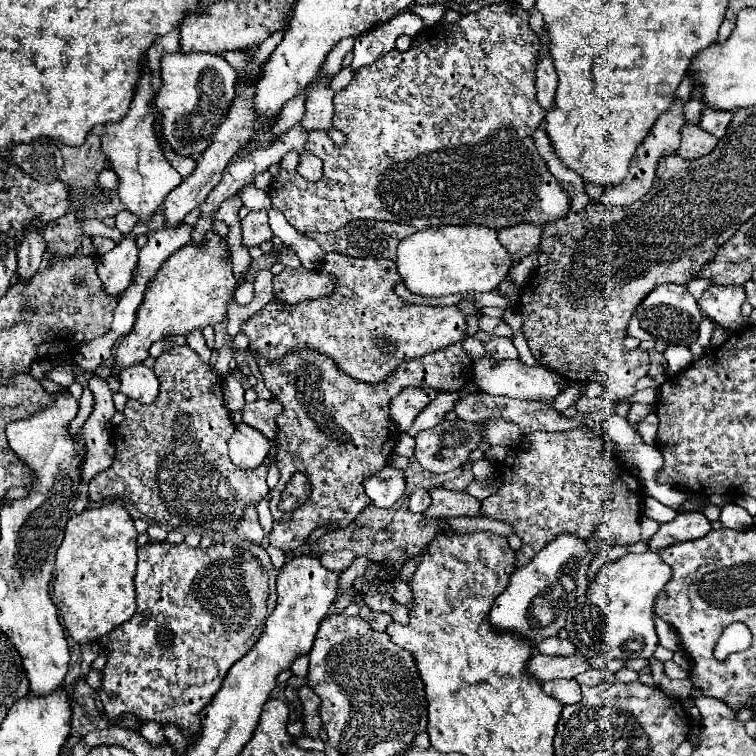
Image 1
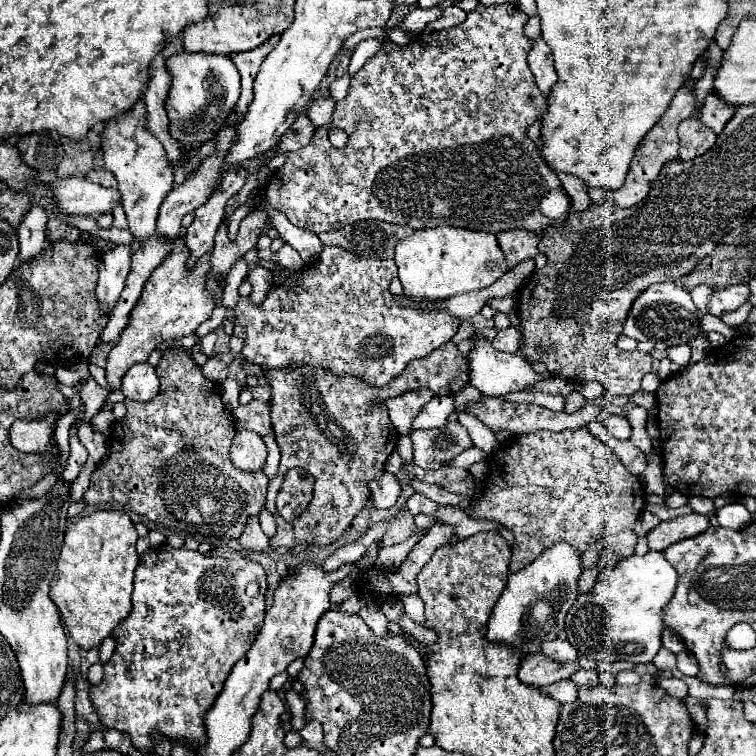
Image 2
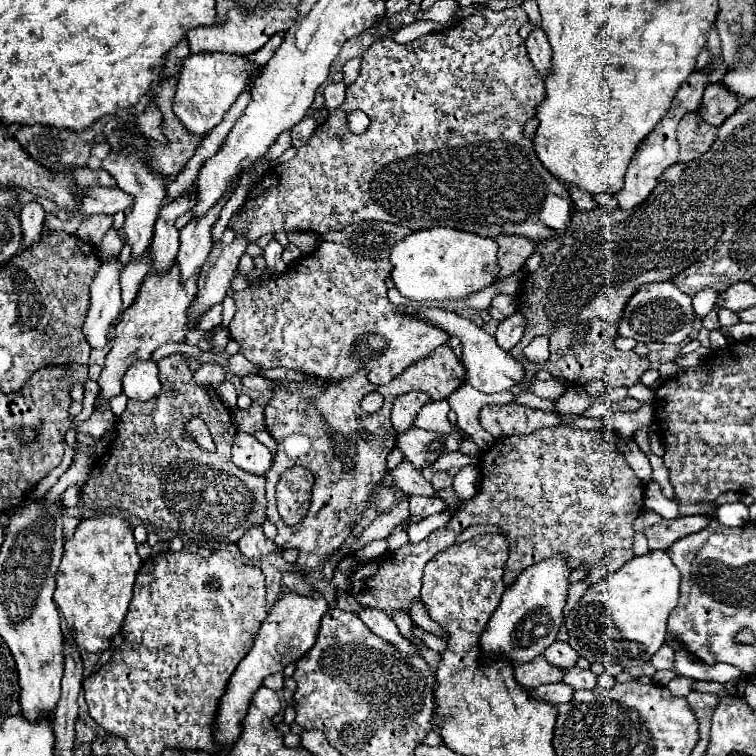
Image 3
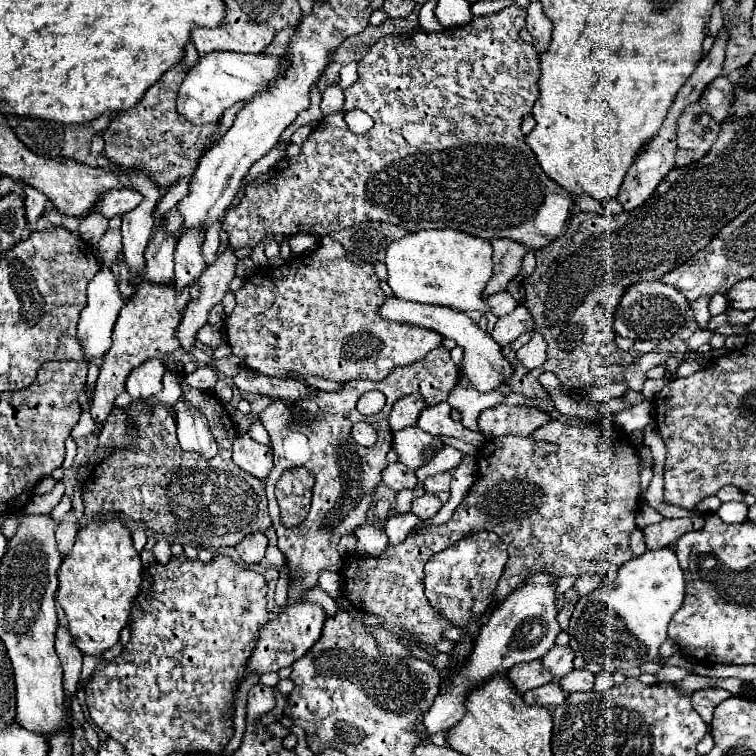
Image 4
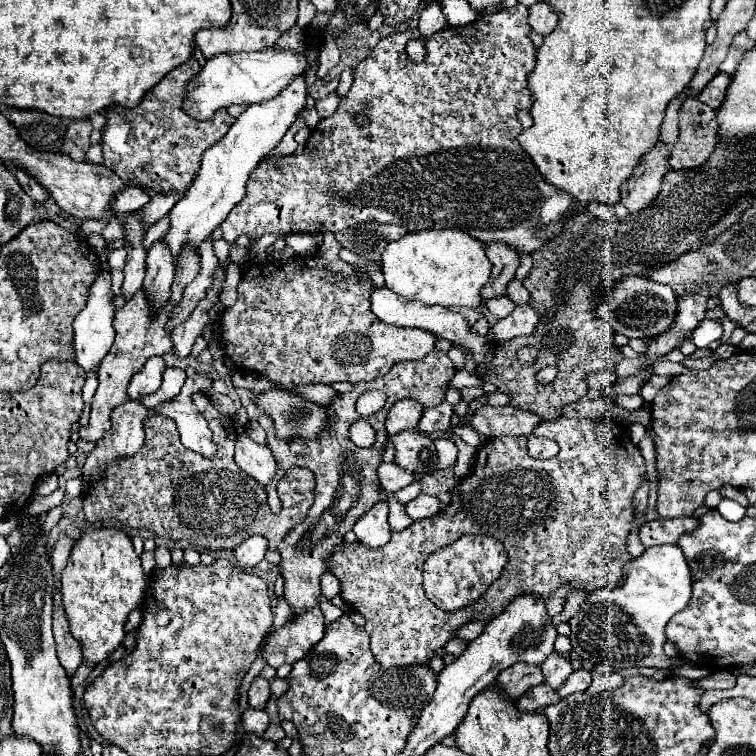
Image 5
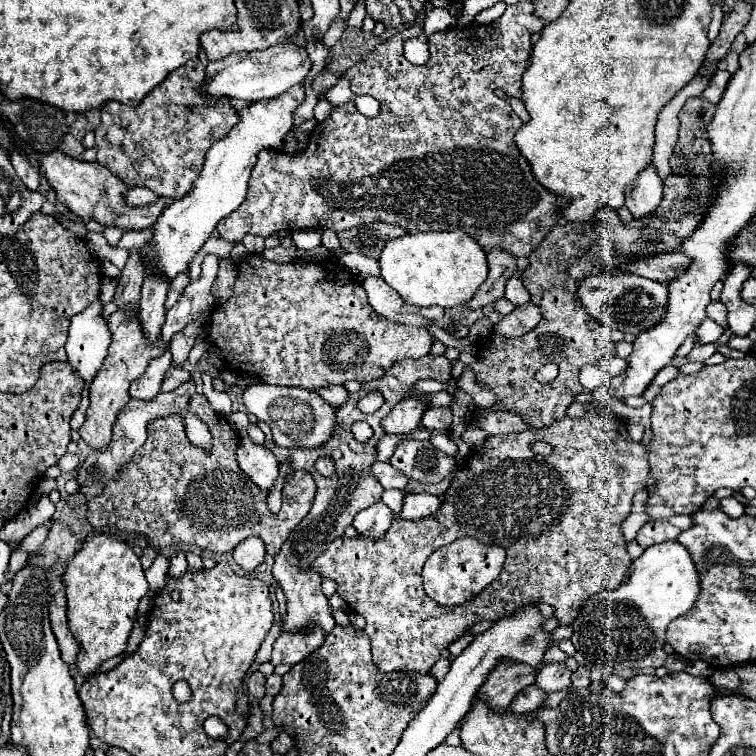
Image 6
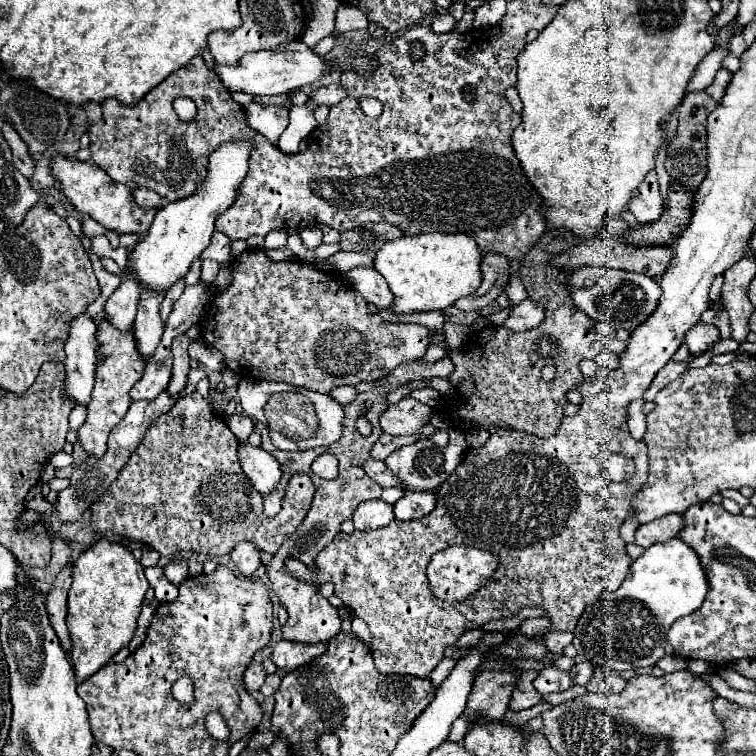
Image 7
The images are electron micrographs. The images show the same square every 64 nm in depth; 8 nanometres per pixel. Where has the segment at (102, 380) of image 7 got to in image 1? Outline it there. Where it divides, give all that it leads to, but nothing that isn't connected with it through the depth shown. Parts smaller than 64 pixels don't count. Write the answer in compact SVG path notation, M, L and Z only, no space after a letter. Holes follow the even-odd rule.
M208 232L204 244L200 246L186 244L174 252L150 280L144 302L136 314L136 324L116 348L116 370L140 364L144 358L148 358L148 348L156 340L174 334L186 334L194 328L222 324L226 320L226 306L234 298L238 284L240 278L234 276L226 238L218 236L216 232Z

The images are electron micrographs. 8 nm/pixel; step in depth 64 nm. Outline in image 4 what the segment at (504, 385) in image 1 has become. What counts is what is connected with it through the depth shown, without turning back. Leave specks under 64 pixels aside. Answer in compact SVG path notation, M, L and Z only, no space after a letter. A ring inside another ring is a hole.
M386 298L384 306L380 308L380 316L384 316L386 320L392 320L392 322L404 322L404 324L414 324L414 326L430 328L430 330L440 332L444 338L456 340L456 344L462 346L462 350L464 350L464 358L462 358L464 376L472 382L472 386L478 392L492 392L498 386L506 384L508 378L514 374L512 364L504 358L502 348L494 342L494 338L488 332L482 332L460 310L452 310L452 308L444 308L444 306L416 304L416 302L408 302L408 300L400 300L400 298Z

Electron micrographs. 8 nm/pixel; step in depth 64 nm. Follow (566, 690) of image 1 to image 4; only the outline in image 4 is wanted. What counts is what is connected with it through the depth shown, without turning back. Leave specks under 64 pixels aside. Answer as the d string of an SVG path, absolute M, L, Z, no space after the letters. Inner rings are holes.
M546 684L546 686L524 692L524 702L540 704L540 706L556 706L556 704L564 704L566 696L568 696L568 692L564 692L560 688L560 684Z

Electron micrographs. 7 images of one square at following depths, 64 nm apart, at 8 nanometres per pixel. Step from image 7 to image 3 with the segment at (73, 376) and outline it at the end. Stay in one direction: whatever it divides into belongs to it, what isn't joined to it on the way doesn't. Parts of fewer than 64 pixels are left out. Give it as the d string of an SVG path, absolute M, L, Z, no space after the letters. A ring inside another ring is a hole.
M120 256L108 258L100 266L92 286L90 286L90 310L84 322L84 334L92 348L104 348L108 342L108 330L112 320L122 312L120 298L120 274L124 264Z

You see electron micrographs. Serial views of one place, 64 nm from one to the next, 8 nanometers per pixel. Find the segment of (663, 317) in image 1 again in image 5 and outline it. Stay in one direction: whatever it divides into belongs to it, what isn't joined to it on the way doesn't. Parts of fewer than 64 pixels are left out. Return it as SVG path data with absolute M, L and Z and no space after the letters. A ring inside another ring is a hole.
M630 276L622 280L610 296L600 298L598 316L604 318L616 334L624 334L628 338L654 338L660 336L660 332L666 332L674 320L676 320L676 308L678 298L672 286L658 284L650 278L638 278Z

